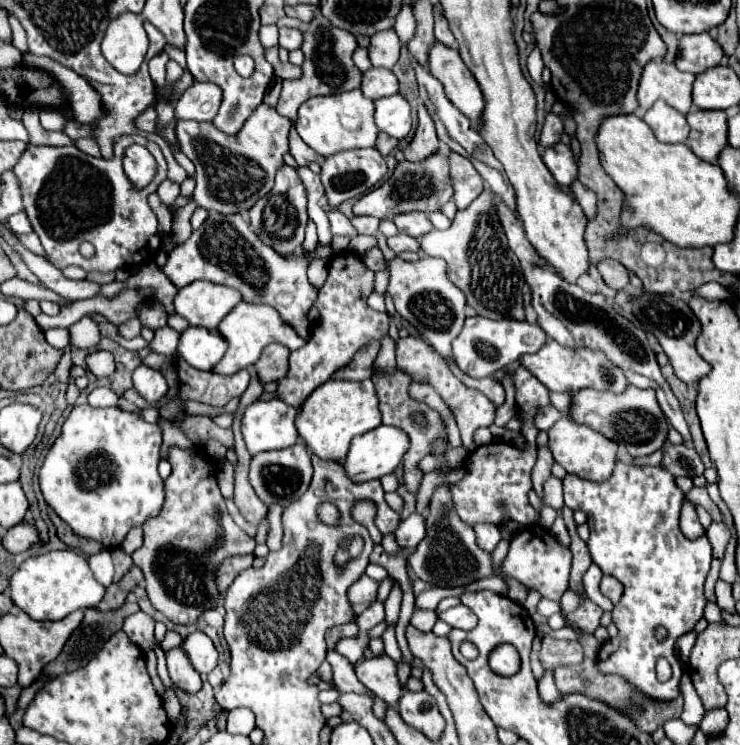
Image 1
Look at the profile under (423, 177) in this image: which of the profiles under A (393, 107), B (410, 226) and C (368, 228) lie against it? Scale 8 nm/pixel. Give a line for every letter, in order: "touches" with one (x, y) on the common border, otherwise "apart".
A: apart
B: touches (408, 212)
C: touches (368, 215)

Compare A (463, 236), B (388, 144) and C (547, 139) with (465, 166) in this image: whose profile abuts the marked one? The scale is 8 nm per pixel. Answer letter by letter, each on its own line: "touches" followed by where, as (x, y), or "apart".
A: touches (473, 201)
B: apart
C: apart

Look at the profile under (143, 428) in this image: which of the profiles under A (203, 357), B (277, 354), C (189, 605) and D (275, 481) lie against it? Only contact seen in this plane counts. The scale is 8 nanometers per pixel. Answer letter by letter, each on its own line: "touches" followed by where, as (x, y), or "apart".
A: apart
B: apart
C: touches (161, 505)
D: apart

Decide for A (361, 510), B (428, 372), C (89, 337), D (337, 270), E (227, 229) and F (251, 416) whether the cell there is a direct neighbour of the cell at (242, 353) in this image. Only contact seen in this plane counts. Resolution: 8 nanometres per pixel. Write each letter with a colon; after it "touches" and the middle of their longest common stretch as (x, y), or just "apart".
A: apart
B: apart
C: apart
D: touches (301, 347)
E: touches (279, 314)
F: apart

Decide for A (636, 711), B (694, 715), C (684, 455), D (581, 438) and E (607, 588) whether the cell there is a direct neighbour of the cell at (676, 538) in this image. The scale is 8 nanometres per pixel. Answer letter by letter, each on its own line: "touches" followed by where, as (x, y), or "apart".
A: touches (632, 686)
B: touches (679, 683)
C: touches (668, 470)
D: touches (590, 478)
E: touches (619, 582)

